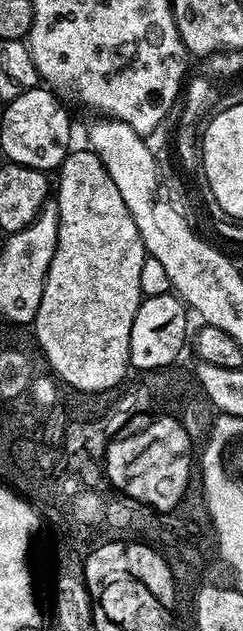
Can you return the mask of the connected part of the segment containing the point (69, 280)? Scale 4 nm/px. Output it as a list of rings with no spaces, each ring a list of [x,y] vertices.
[[[81,146],[69,151],[68,156],[60,163],[58,175],[54,180],[54,199],[58,210],[58,246],[54,250],[54,258],[50,262],[50,270],[46,274],[46,282],[42,290],[42,302],[38,306],[38,314],[34,321],[36,328],[36,340],[47,367],[63,383],[69,384],[80,392],[105,392],[107,388],[113,388],[115,384],[123,384],[130,372],[128,355],[130,354],[130,326],[134,326],[134,314],[138,310],[140,301],[140,278],[142,275],[142,262],[145,258],[144,243],[138,234],[138,226],[134,226],[134,218],[130,210],[126,210],[126,202],[122,202],[122,194],[118,194],[118,186],[114,186],[114,178],[106,174],[106,166],[87,147]]]

